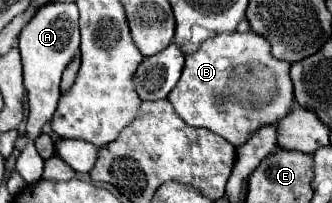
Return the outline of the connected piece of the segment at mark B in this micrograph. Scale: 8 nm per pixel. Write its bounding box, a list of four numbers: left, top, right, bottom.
[167,32,293,148]

